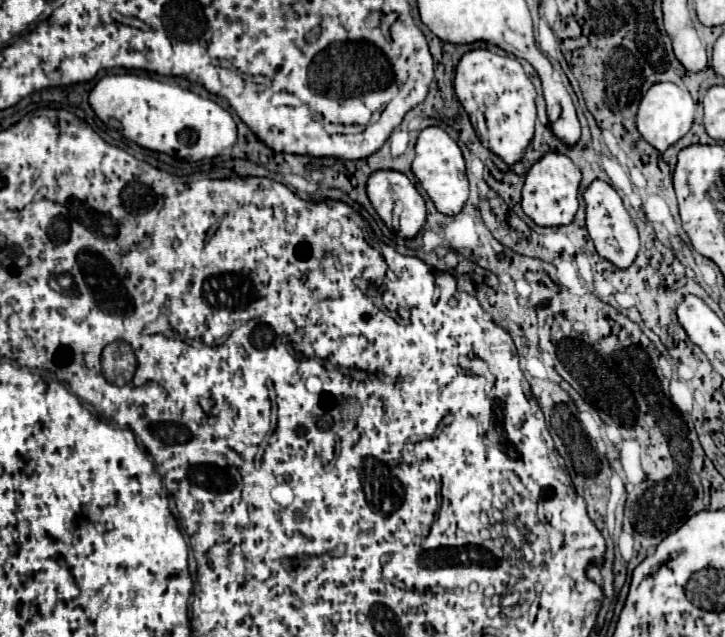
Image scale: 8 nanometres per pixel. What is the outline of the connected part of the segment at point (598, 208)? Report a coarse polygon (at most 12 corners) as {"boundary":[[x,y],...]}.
{"boundary":[[596,180],[584,192],[596,252],[622,270],[640,240],[618,192]]}

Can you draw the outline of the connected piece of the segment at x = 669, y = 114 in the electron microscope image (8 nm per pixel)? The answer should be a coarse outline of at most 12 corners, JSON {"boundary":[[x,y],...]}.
{"boundary":[[672,82],[642,98],[636,126],[664,152],[690,130],[696,104]]}

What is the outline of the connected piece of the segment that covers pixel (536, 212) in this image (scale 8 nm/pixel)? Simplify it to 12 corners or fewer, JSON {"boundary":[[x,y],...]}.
{"boundary":[[548,152],[526,176],[522,210],[538,226],[570,224],[580,170]]}

